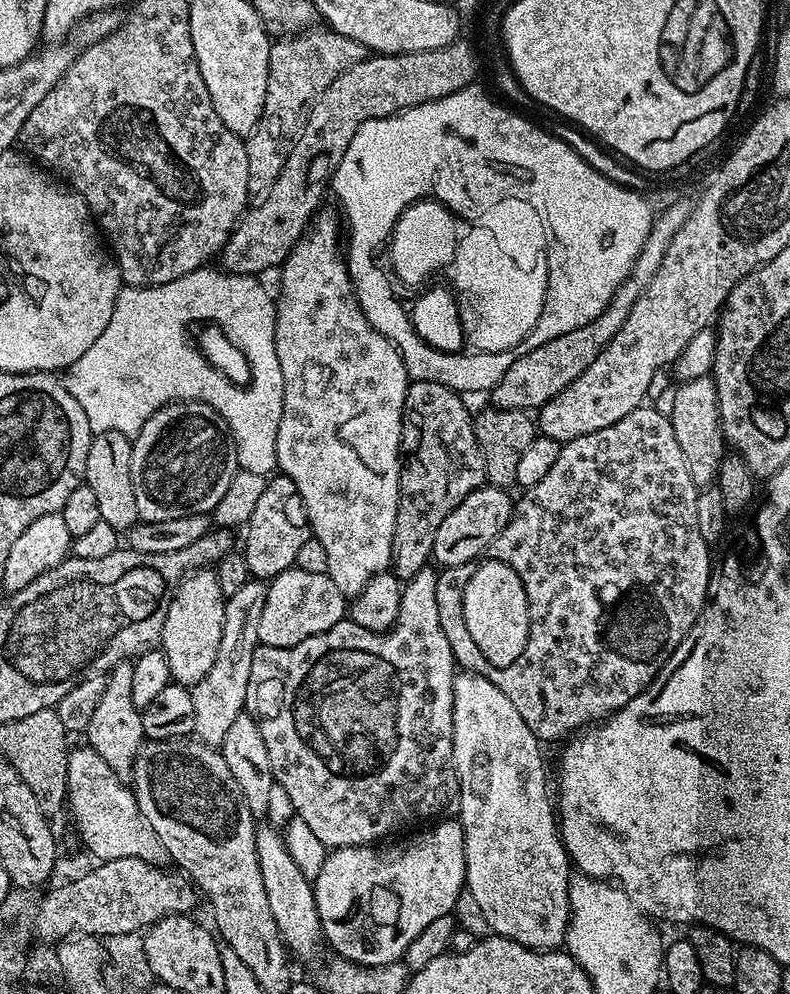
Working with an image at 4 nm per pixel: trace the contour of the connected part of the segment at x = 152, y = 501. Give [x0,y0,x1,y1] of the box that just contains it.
[132,400,238,522]

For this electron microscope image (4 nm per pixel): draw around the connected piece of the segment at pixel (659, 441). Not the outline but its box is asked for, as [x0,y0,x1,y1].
[446,406,714,742]

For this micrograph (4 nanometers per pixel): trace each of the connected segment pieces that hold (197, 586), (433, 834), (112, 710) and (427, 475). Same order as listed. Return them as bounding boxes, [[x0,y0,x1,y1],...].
[[159,567,226,686],[314,818,466,967],[86,662,146,782],[391,380,485,582]]

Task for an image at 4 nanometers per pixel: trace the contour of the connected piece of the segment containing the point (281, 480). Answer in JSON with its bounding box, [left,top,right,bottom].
[242,474,310,581]

